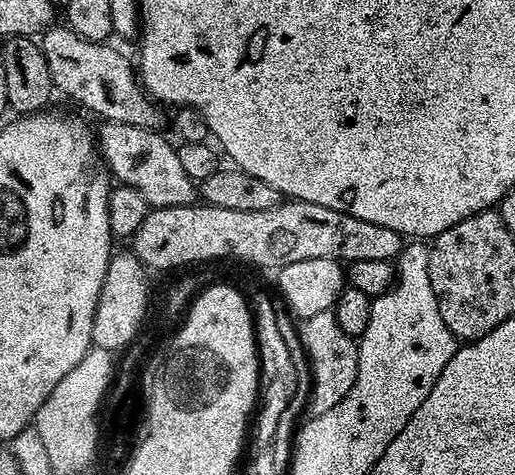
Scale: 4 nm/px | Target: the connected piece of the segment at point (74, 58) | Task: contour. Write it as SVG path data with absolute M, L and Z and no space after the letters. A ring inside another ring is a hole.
M55 23L45 30L41 34L40 44L57 92L75 97L88 112L95 113L102 121L115 121L145 129L163 128L163 110L152 103L144 92L131 58L129 61L120 50L113 49L113 44L84 39L62 23Z

